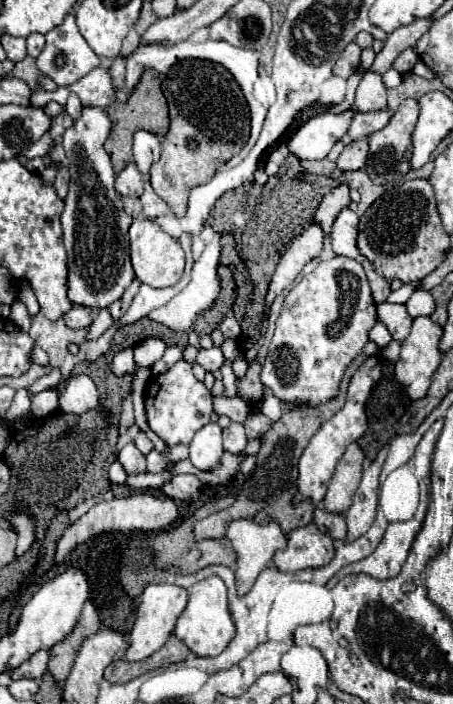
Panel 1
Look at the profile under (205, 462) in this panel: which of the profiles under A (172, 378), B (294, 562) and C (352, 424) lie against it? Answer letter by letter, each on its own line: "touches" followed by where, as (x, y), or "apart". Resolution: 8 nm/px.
A: touches (196, 432)
B: apart
C: apart

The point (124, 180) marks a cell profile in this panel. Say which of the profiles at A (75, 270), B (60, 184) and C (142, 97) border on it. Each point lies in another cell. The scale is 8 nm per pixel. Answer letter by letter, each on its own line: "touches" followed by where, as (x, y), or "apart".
A: touches (114, 187)
B: apart
C: touches (124, 167)

